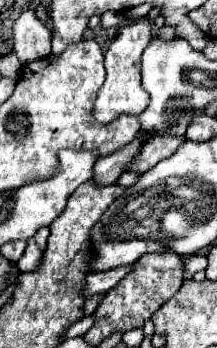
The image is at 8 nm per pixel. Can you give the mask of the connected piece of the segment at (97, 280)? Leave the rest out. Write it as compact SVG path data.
M125 264L117 266L105 272L93 272L87 276L87 288L85 288L85 298L97 294L97 292L109 292L113 286L117 286L127 274L131 274L135 264Z

